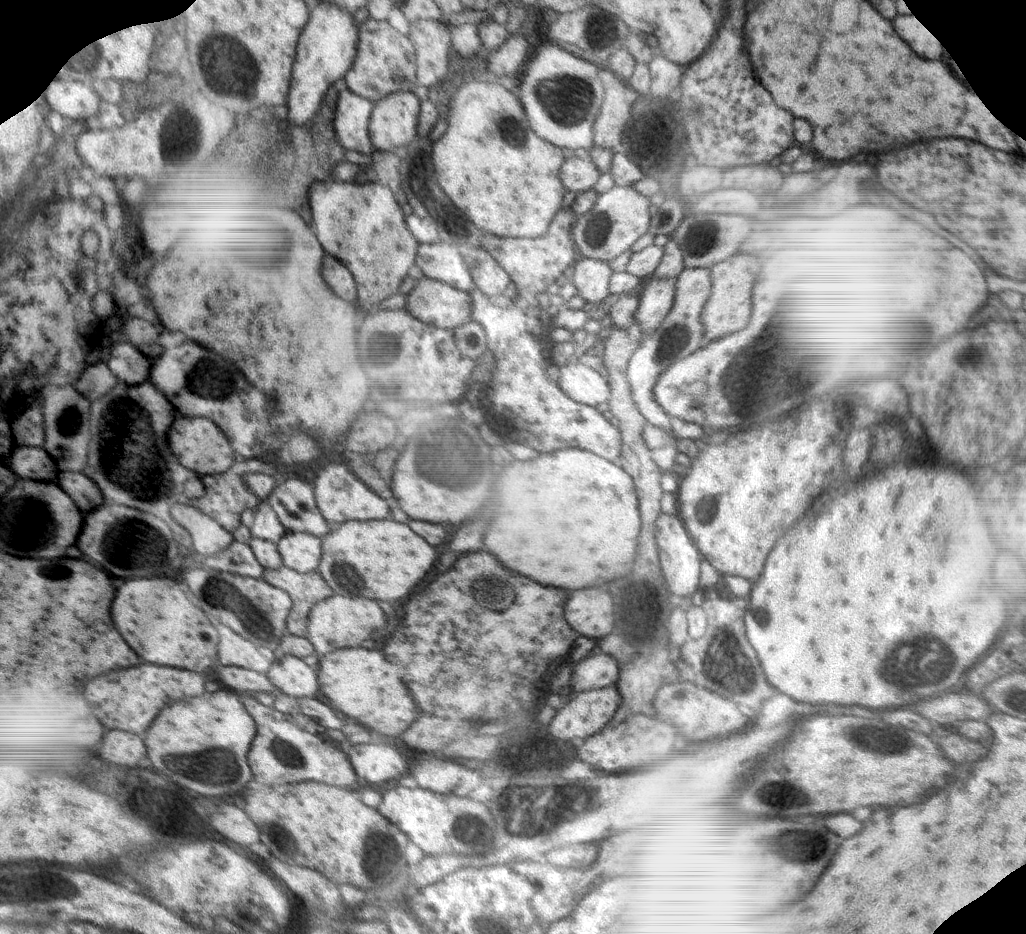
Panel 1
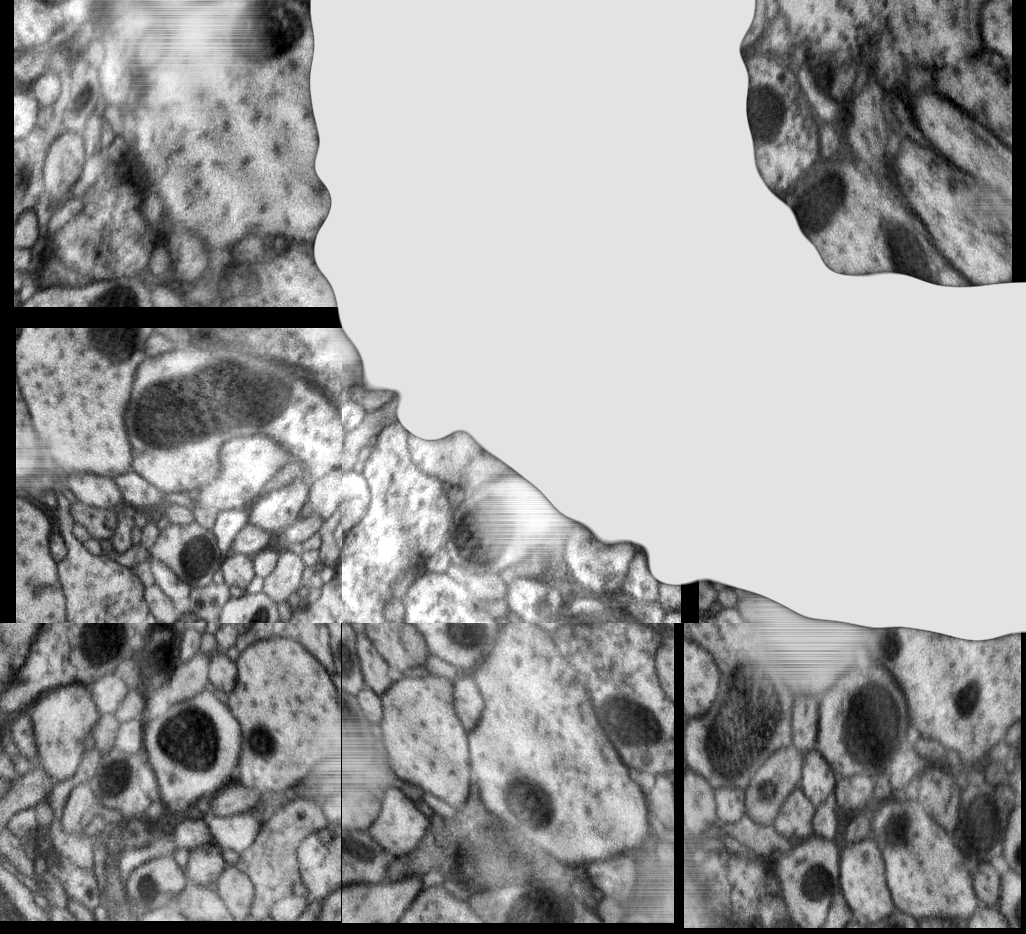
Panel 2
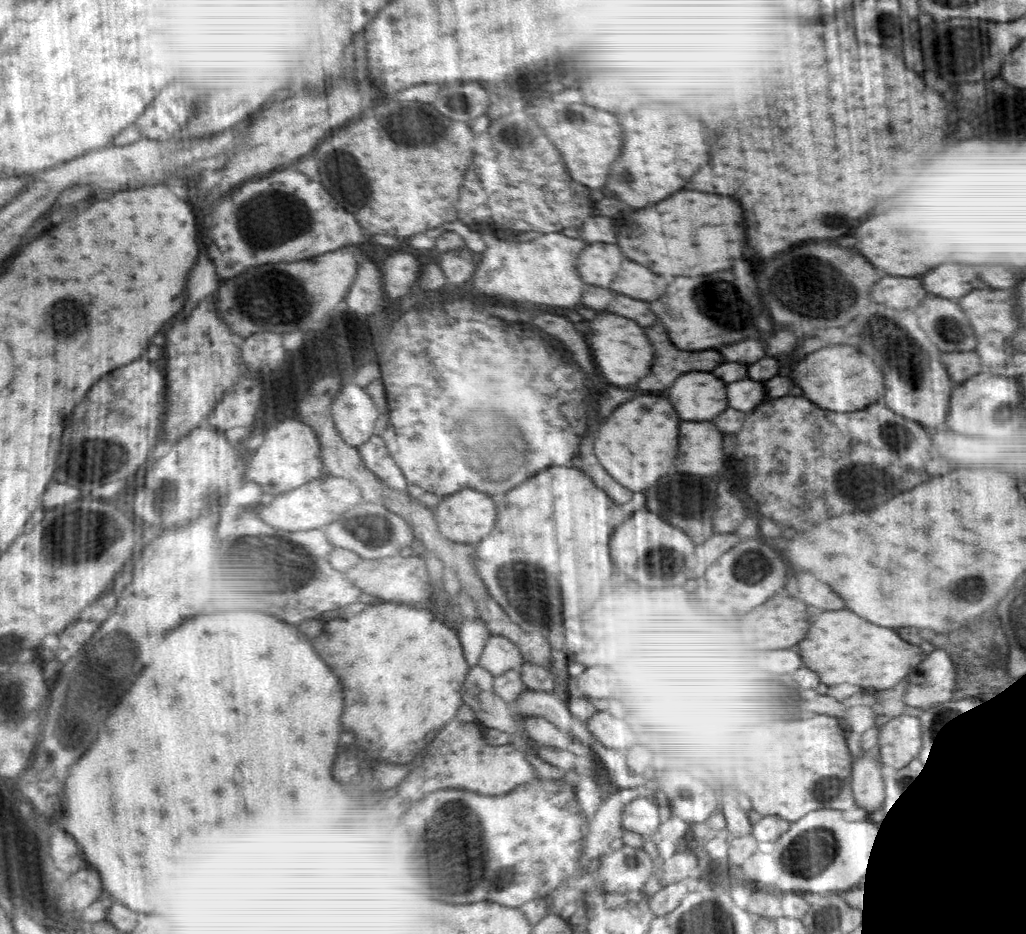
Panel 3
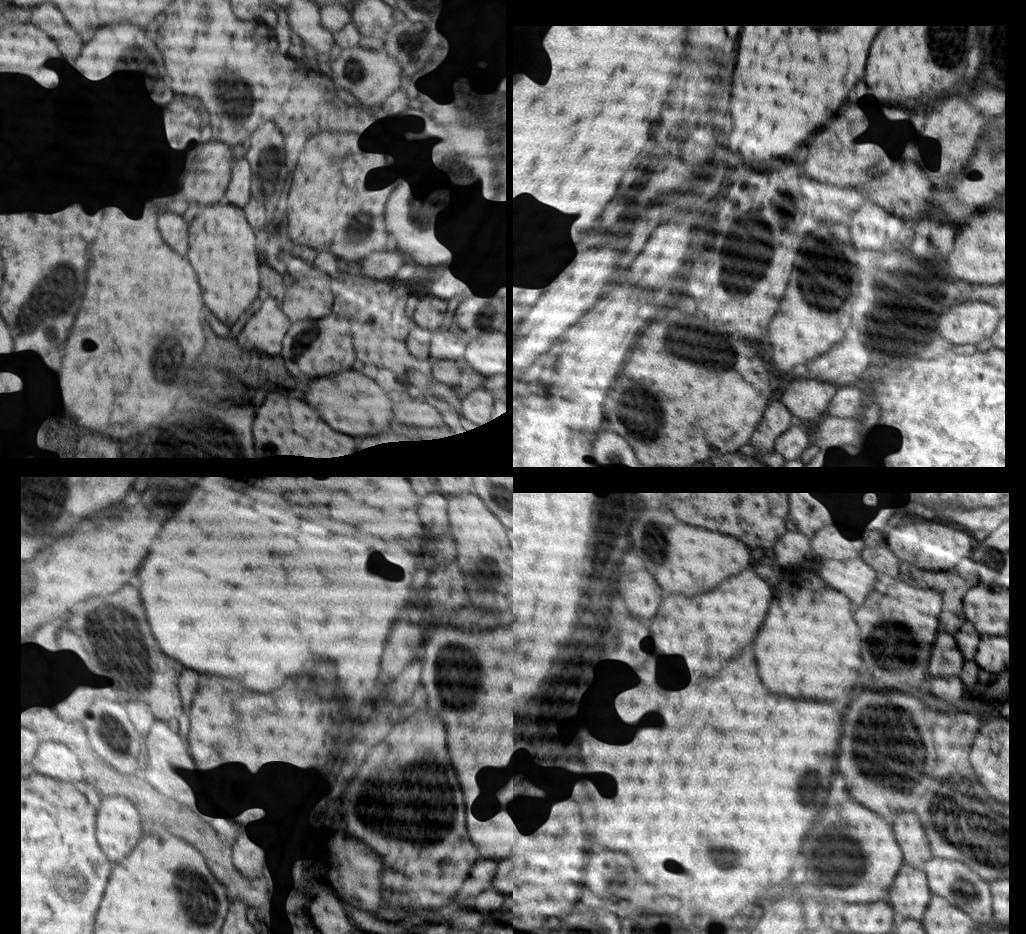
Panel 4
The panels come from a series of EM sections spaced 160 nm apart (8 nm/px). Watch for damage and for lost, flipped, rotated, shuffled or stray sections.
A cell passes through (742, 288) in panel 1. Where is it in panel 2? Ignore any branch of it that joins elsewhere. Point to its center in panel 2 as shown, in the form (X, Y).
(251, 462)

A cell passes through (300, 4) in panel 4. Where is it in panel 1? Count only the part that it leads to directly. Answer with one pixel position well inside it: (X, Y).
(591, 276)

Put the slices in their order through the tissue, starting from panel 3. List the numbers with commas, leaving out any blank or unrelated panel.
3, 4, 2, 1

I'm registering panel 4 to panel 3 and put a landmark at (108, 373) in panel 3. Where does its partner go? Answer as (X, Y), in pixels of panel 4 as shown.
(873, 49)

